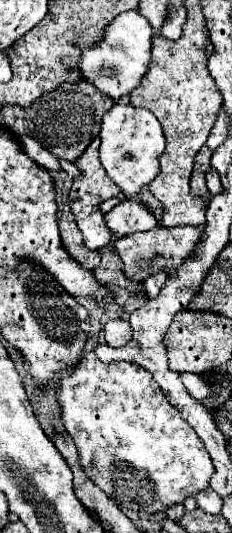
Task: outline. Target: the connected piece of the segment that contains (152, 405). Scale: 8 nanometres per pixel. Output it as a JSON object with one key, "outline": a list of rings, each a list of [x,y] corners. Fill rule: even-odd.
{"outline":[[[87,352],[73,374],[65,376],[57,388],[57,400],[63,412],[67,434],[77,444],[85,474],[119,506],[135,512],[159,514],[171,504],[183,504],[187,496],[197,496],[209,486],[215,472],[211,458],[197,438],[197,432],[167,402],[165,394],[145,368],[129,362],[105,364]]]}

